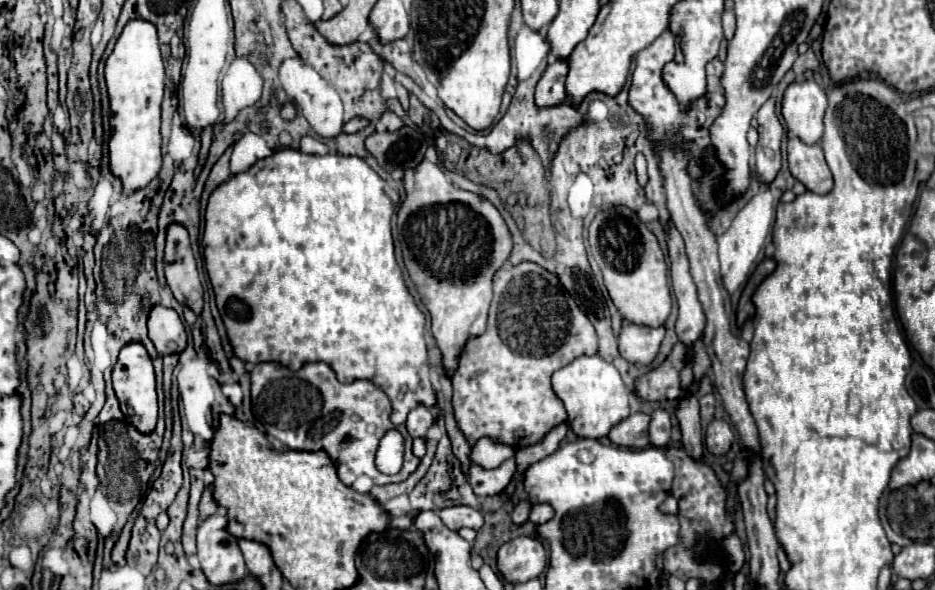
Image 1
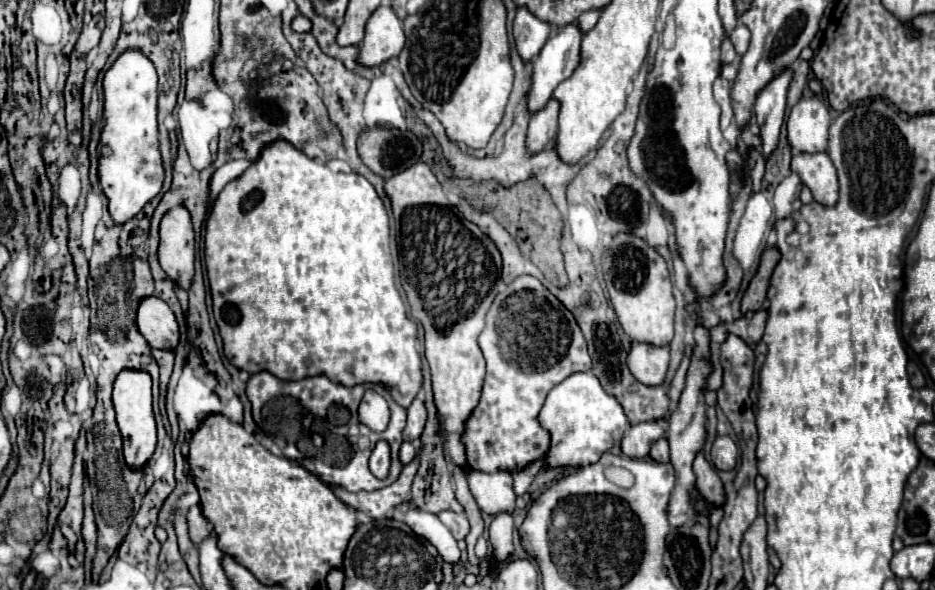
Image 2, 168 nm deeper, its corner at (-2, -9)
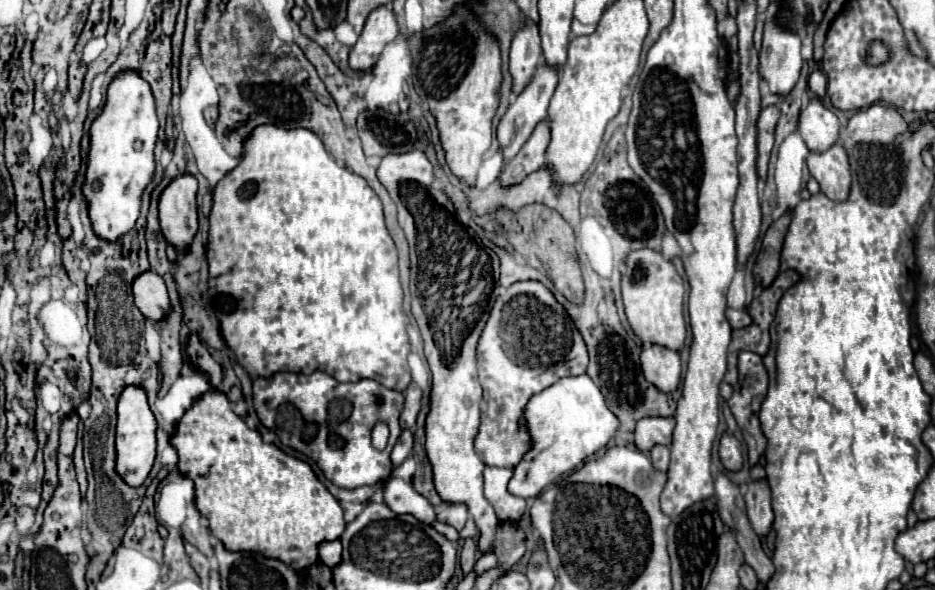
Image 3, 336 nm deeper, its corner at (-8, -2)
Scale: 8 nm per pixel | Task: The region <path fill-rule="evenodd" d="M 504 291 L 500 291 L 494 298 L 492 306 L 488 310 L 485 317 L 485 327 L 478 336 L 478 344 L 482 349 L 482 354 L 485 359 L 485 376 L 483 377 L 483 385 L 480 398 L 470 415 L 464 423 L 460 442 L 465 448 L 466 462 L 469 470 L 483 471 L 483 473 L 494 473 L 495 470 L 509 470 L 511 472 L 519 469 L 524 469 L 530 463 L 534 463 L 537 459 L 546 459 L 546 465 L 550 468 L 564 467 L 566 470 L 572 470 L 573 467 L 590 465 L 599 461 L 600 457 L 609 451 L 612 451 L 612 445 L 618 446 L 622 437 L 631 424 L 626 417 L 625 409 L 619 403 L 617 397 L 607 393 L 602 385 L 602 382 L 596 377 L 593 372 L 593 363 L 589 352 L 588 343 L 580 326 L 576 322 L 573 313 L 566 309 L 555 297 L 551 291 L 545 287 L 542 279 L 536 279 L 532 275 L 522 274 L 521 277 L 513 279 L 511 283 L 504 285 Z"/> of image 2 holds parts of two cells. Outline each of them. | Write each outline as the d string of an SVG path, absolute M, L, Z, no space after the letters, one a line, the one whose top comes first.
M522 274L521 277L513 279L511 283L507 283L504 286L504 291L500 291L500 293L496 295L496 298L494 298L492 306L490 306L485 317L484 330L482 330L482 333L478 336L478 344L480 345L480 349L482 349L482 354L485 359L485 376L483 377L483 385L478 403L474 406L474 409L471 410L468 418L466 418L462 435L460 436L460 442L462 442L463 448L465 448L466 462L469 470L474 469L483 471L483 473L494 473L495 470L509 470L513 472L515 470L524 469L524 467L530 465L530 463L534 463L537 459L545 458L550 447L551 435L549 429L544 429L541 422L538 422L538 414L541 413L548 392L552 390L552 387L564 381L564 379L569 377L572 373L593 370L588 343L582 330L580 330L580 326L578 326L576 322L576 318L573 313L566 309L566 306L545 287L542 279L536 279L536 277L532 275Z
M593 370L572 373L552 387L538 414L538 422L544 429L549 429L551 435L546 465L566 470L599 461L604 453L614 449L612 445L618 446L631 426L622 404L613 394L607 393Z

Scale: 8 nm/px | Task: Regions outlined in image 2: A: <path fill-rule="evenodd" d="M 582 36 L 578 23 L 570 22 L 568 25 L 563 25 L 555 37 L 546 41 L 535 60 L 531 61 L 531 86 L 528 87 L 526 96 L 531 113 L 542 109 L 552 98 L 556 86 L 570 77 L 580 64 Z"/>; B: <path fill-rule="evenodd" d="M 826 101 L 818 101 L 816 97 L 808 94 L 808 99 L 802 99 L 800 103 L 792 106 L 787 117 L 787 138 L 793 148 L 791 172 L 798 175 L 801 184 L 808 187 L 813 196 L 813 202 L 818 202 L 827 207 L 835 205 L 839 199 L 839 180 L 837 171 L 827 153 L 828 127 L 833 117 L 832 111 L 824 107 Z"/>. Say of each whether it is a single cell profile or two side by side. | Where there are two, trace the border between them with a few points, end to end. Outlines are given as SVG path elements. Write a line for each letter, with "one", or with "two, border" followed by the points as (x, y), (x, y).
A: one
B: two, border (793, 151), (810, 152), (826, 152)

